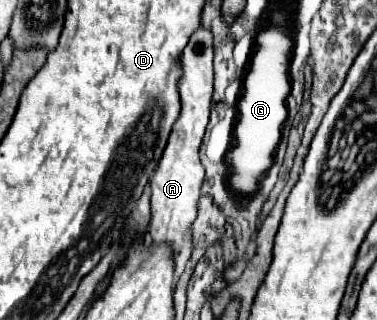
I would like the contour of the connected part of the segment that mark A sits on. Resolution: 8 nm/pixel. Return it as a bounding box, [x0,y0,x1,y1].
[150,28,214,252]

